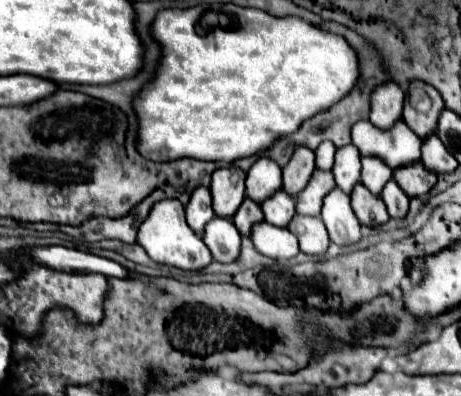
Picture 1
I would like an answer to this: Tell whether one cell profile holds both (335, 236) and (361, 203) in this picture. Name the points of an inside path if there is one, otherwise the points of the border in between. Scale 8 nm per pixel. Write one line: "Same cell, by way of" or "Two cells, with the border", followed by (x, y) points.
Two cells, with the border (350, 195), (352, 210), (355, 212), (356, 218), (358, 218), (360, 224), (364, 227), (364, 229)

